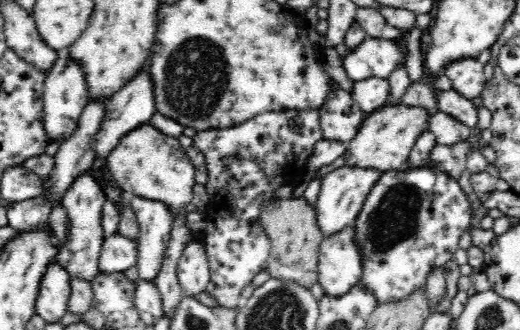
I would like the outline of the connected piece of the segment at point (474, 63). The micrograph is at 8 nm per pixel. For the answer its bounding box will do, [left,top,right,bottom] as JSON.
[444,59,487,100]

